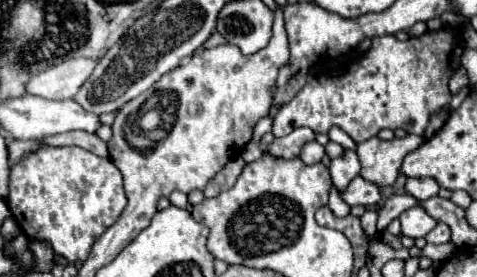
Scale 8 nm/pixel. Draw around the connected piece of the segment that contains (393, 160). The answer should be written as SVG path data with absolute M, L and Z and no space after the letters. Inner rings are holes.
M406 135L404 139L392 139L382 141L378 137L372 137L358 145L356 153L362 163L360 175L376 185L392 185L398 177L400 163L408 151L414 151L420 147L424 139L420 135Z

